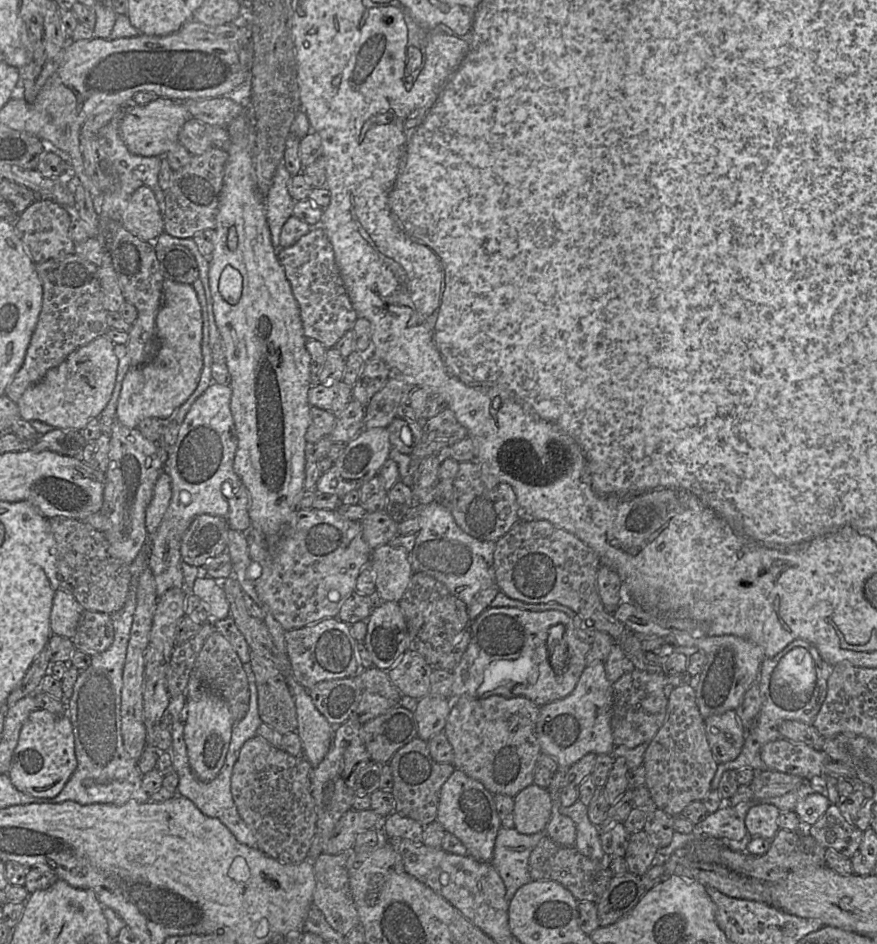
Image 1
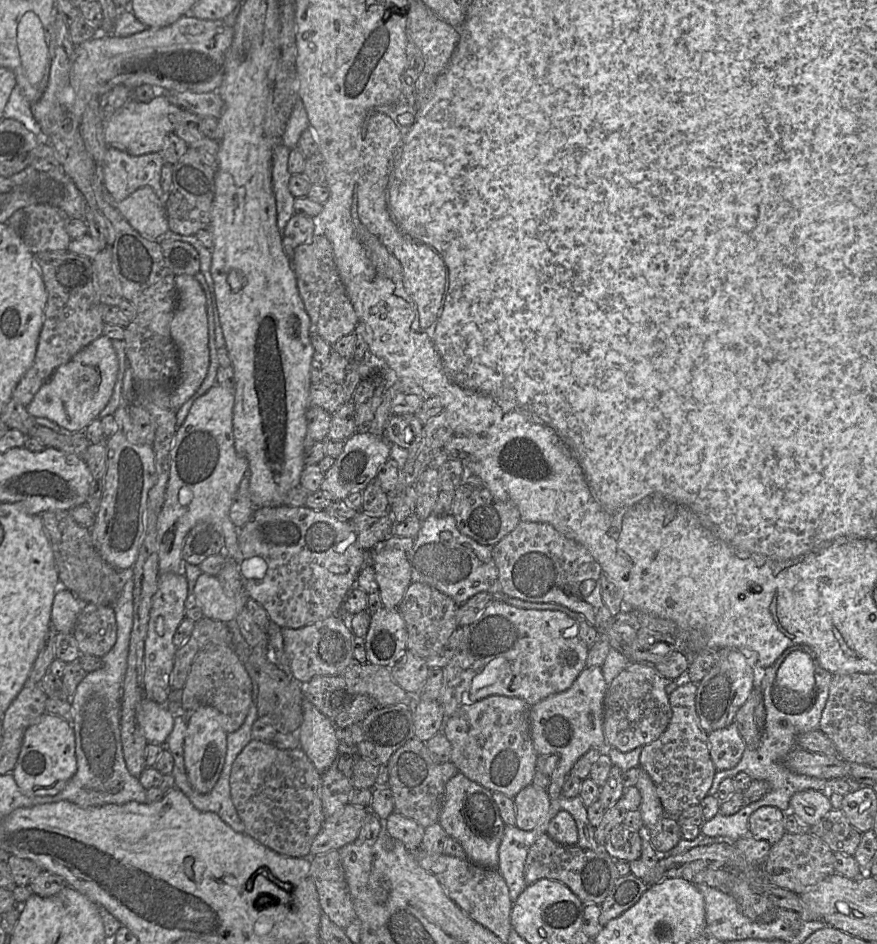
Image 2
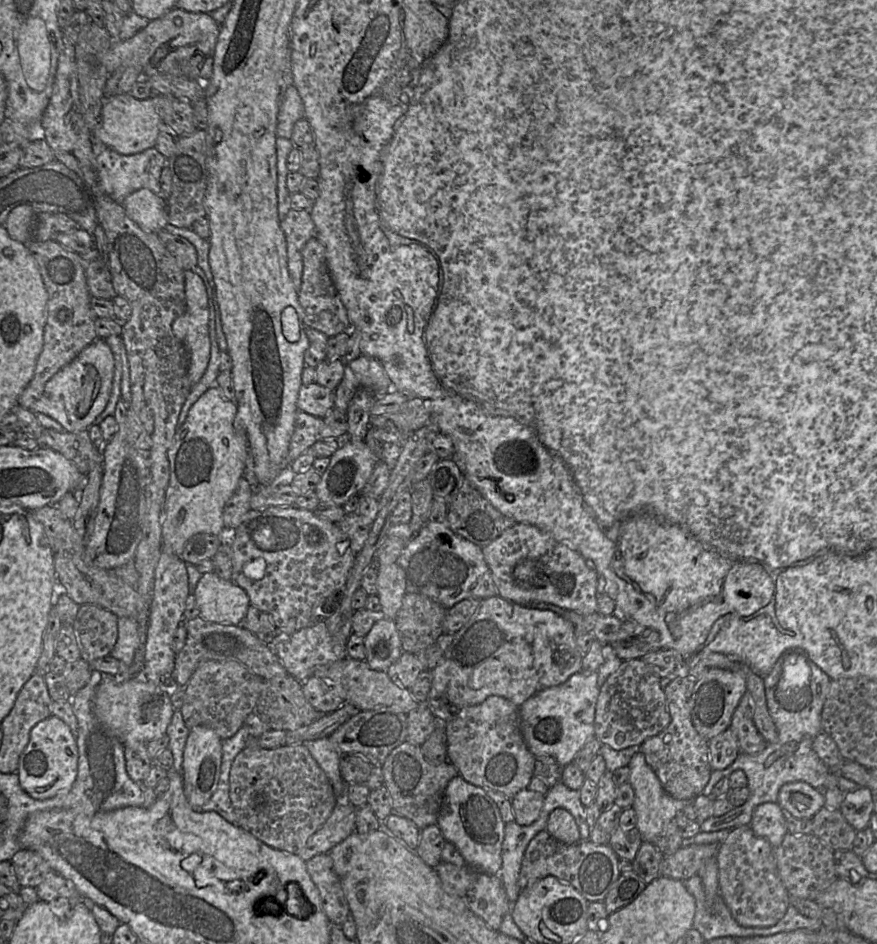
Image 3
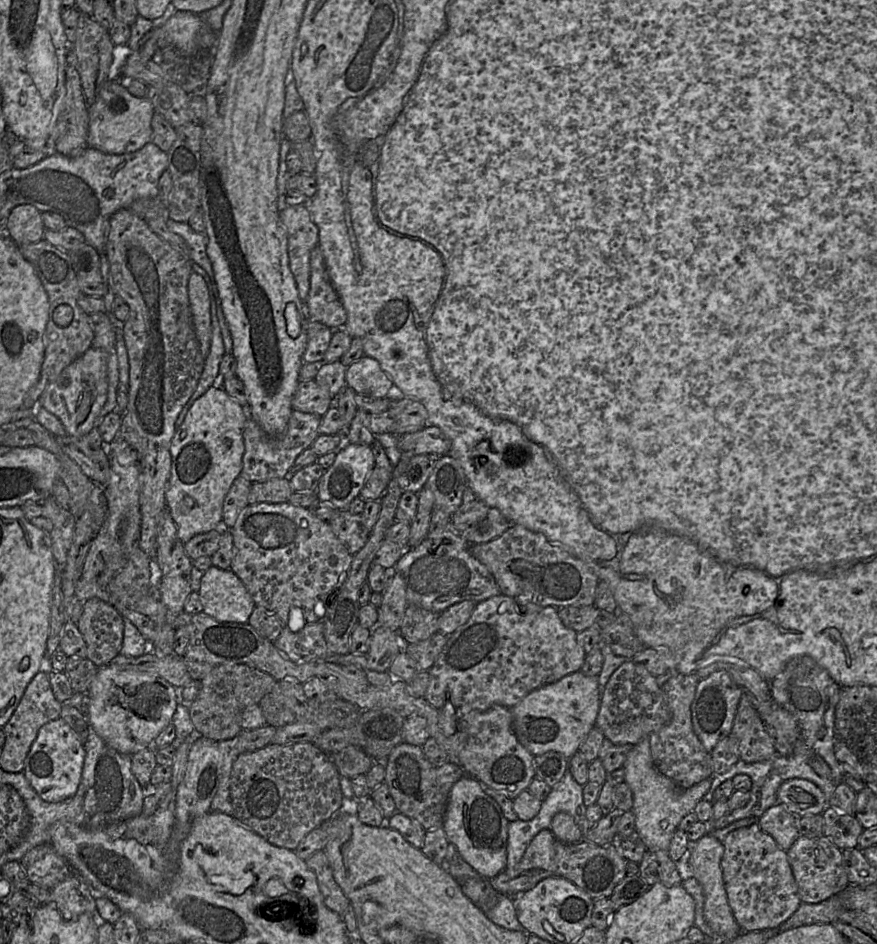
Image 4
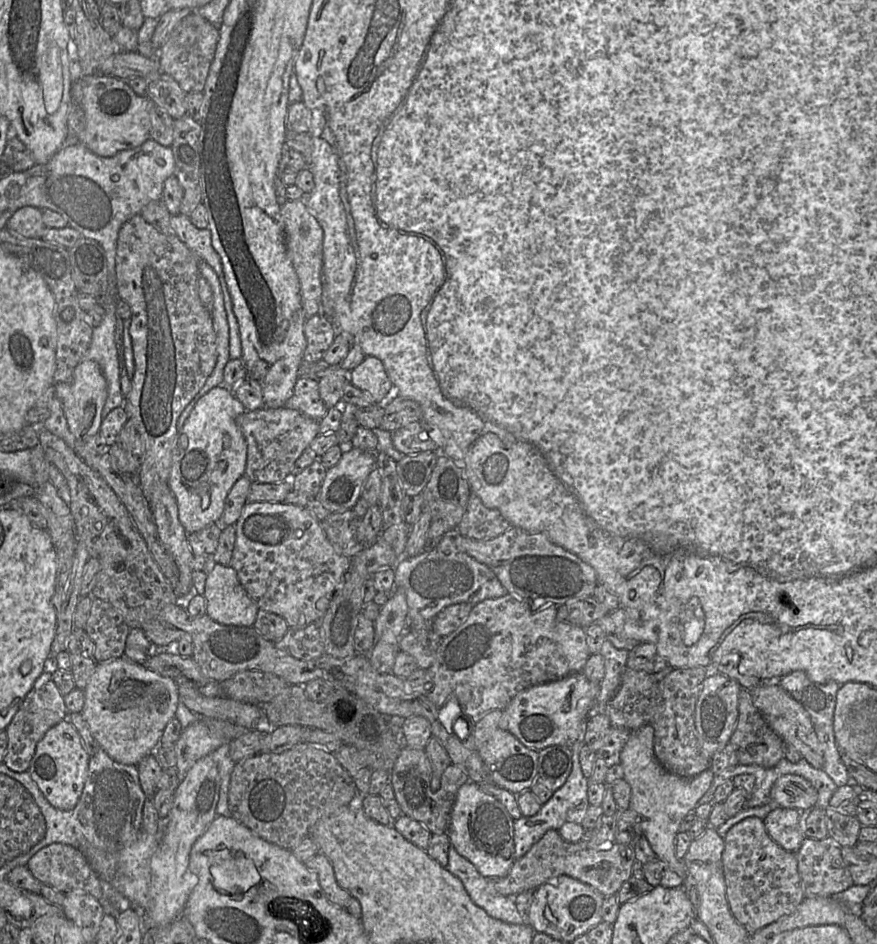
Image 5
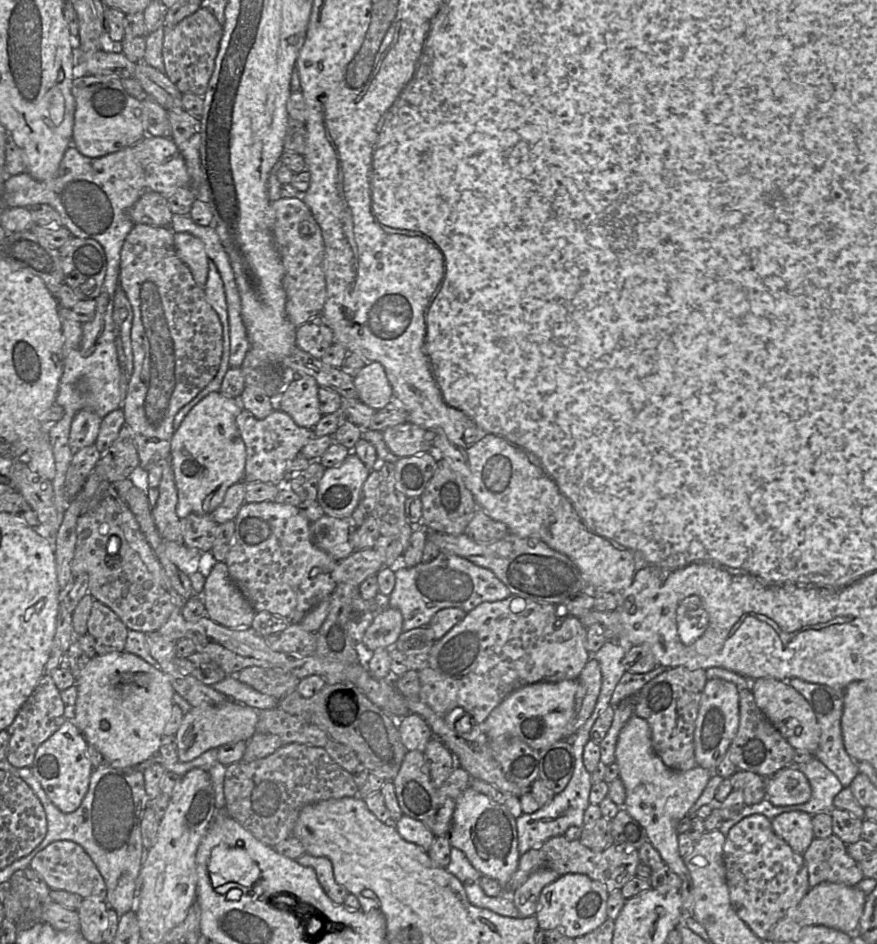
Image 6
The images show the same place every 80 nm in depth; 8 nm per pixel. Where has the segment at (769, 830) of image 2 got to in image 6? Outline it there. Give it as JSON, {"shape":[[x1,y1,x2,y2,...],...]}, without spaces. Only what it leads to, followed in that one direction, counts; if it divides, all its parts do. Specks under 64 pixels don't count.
{"shape":[[791,811,777,815,771,820,774,832,794,852,803,854,813,841,812,815,802,811]]}

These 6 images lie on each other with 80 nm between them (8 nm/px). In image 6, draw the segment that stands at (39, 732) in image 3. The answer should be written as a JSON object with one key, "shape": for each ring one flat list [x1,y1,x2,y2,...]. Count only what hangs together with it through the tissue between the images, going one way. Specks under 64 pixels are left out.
{"shape":[[66,719,37,749,30,767,51,802,63,813,72,813,85,797,93,766,88,755,88,743,73,720]]}

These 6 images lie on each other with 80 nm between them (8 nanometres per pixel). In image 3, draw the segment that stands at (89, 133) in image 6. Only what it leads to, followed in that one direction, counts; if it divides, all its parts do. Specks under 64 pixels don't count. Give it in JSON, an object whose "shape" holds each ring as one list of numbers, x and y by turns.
{"shape":[[131,94,104,97,100,122,93,132,95,140,123,155,141,153,155,147,163,120,156,109,154,95,145,100,136,99]]}

